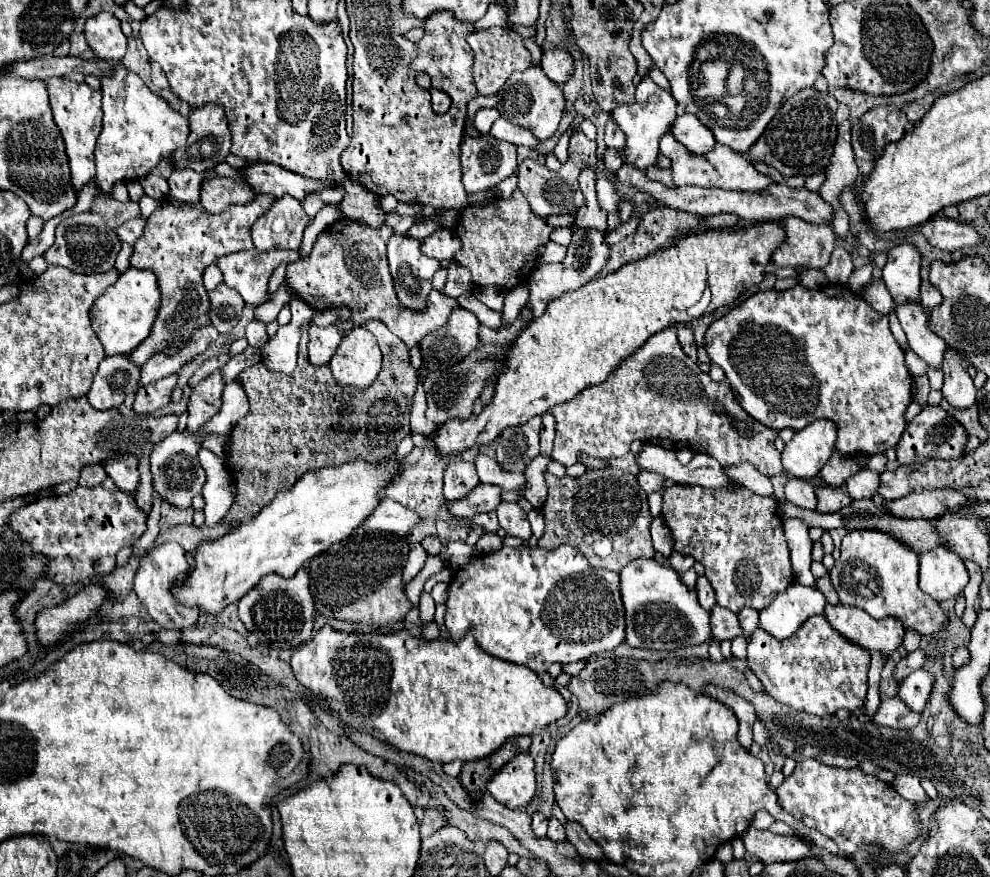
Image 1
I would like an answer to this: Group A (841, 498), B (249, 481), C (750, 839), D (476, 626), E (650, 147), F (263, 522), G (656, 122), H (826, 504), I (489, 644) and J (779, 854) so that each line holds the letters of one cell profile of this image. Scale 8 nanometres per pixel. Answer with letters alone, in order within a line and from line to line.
A H
B
C J
D I
E G
F

